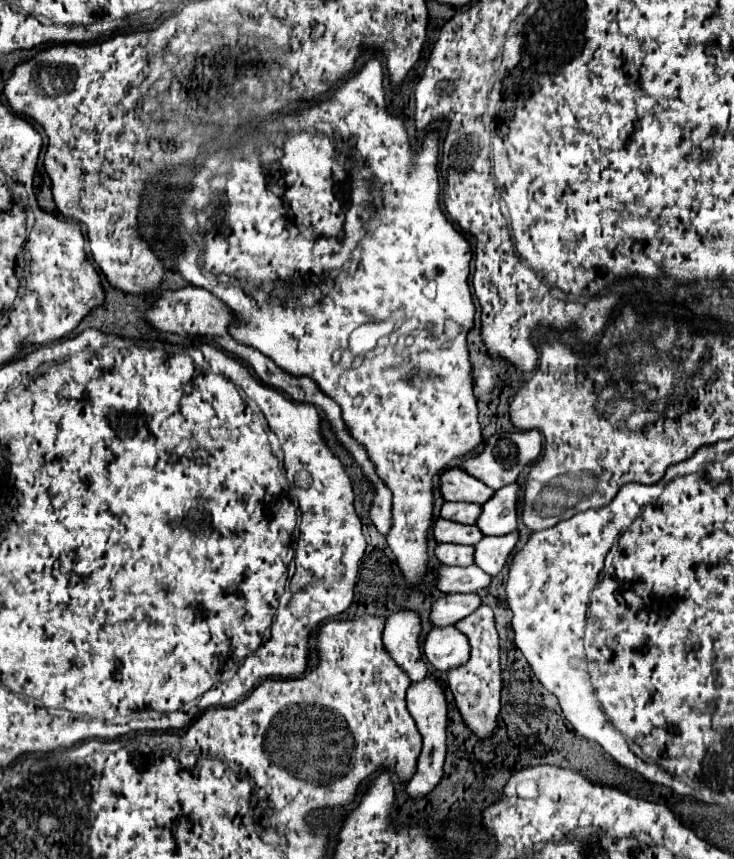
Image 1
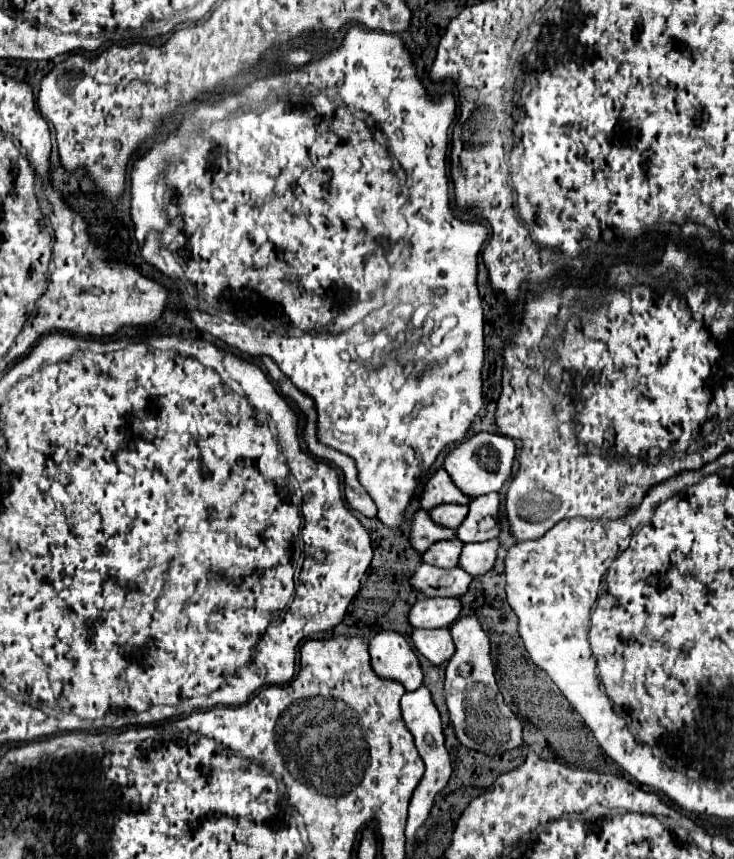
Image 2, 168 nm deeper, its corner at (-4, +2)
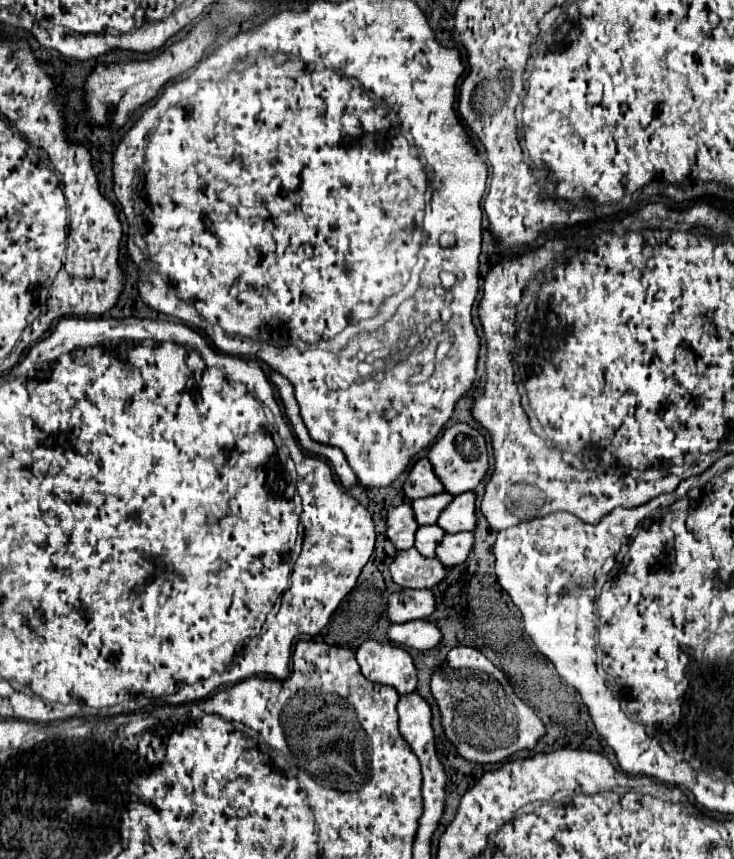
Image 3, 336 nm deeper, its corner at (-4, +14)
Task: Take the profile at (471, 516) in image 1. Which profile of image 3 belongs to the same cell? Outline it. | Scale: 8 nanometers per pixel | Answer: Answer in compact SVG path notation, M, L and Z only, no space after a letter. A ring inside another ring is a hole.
M448 492L414 500L412 502L414 516L418 522L434 522L436 524L436 518L440 518L440 512L444 510L444 506L448 506L448 502L452 502L452 494L448 494Z

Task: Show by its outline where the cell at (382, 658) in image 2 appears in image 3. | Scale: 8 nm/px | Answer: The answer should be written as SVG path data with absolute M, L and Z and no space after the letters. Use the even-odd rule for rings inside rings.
M366 640L356 650L356 660L362 668L362 674L370 682L390 684L398 694L408 694L416 690L418 676L412 656L392 642Z

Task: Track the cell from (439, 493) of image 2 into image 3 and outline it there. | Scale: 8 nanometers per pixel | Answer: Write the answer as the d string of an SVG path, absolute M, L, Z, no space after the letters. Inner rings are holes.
M420 458L414 464L414 468L410 470L410 476L404 484L404 490L410 500L416 500L416 498L434 496L434 494L444 492L444 484L440 482L440 478L436 478L428 458Z

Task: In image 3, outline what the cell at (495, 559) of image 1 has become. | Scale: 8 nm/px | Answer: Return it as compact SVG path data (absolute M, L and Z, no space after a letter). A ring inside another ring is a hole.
M460 532L460 534L446 534L440 546L436 548L436 558L452 568L456 564L462 564L468 560L470 552L474 548L474 532Z

